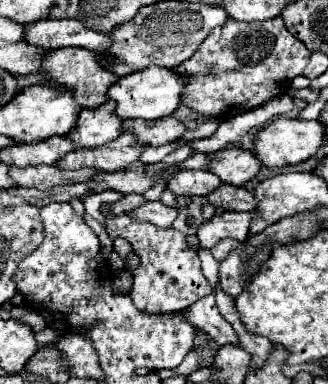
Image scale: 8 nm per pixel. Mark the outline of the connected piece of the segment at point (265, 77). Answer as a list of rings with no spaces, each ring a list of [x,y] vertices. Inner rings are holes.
[[[280,16],[264,22],[238,22],[230,18],[228,24],[216,28],[200,44],[192,60],[174,70],[192,76],[188,92],[184,92],[184,104],[204,116],[228,118],[286,94],[290,82],[302,74],[308,60],[310,50],[284,28]]]

